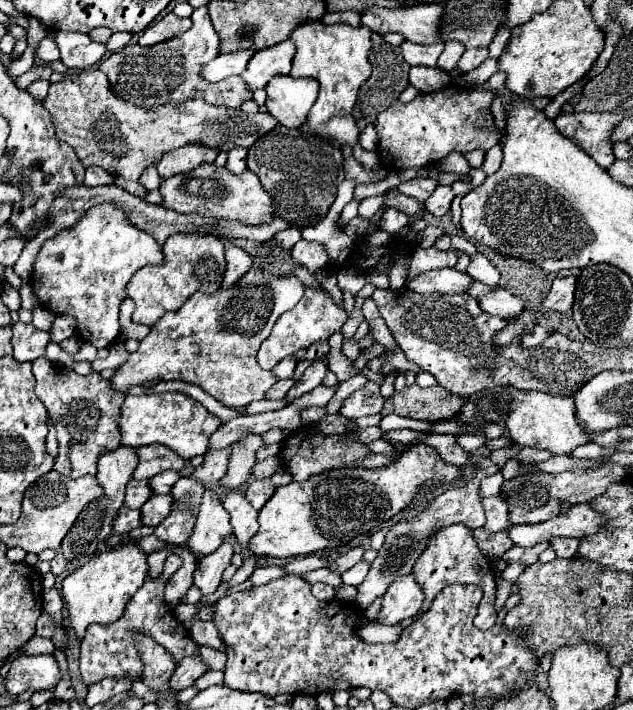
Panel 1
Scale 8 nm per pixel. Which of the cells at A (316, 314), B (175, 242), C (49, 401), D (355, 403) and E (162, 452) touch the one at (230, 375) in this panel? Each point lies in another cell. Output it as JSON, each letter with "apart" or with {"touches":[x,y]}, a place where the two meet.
{"A":{"touches":[272,329]},"B":{"touches":[184,302]},"C":{"touches":[115,390]},"D":"apart","E":"apart"}

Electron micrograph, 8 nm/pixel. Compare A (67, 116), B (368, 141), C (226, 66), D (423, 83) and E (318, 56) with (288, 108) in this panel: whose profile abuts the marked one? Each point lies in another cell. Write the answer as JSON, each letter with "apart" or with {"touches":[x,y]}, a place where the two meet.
{"A":{"touches":[272,116]},"B":"apart","C":"apart","D":"apart","E":{"touches":[317,94]}}

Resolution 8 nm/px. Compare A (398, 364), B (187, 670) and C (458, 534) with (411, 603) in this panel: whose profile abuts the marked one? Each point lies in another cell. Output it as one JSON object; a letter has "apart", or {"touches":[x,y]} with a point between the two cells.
{"A":"apart","B":"apart","C":{"touches":[421,590]}}

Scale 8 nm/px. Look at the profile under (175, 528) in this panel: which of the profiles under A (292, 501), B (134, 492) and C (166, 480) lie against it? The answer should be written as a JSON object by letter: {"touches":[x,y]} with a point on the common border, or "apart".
{"A":"apart","B":"apart","C":{"touches":[174,483]}}

